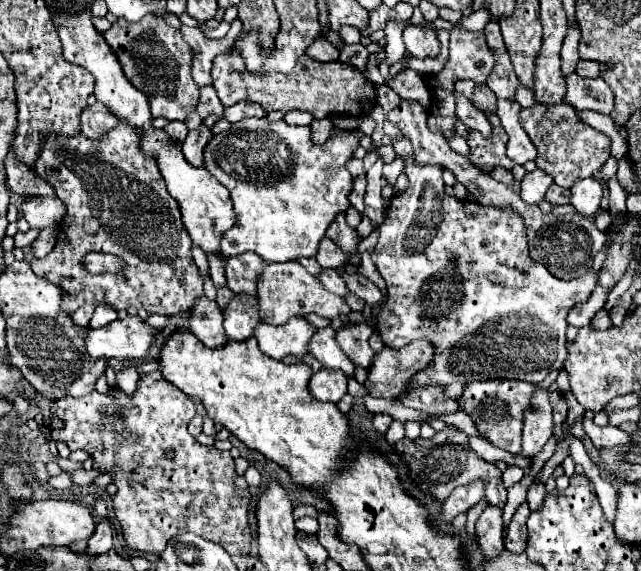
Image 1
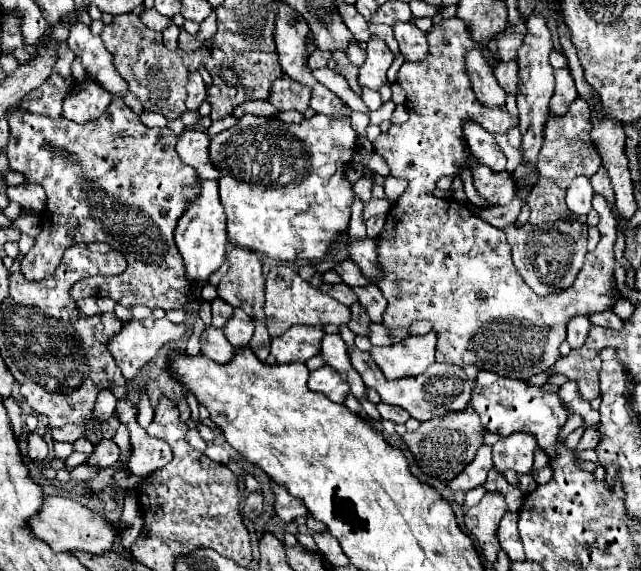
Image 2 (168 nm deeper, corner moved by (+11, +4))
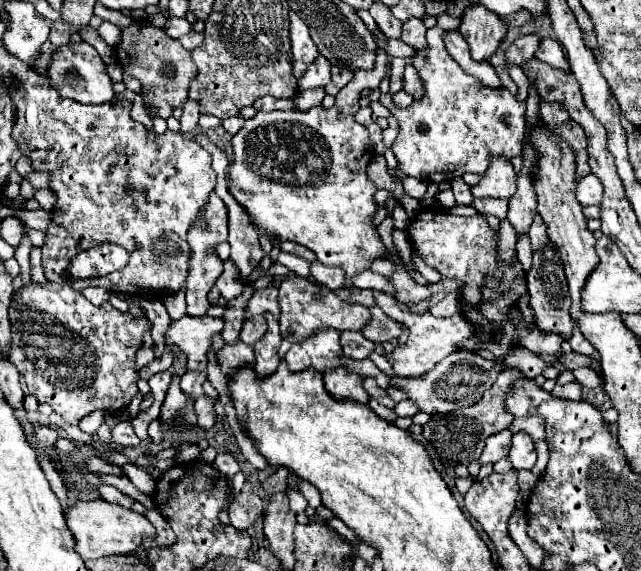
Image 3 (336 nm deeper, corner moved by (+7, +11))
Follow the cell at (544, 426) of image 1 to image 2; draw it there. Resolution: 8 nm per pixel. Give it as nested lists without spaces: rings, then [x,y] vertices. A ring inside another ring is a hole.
[[[512,433],[506,439],[500,439],[492,447],[492,461],[498,471],[512,469],[516,473],[530,473],[536,449],[536,437],[524,433]]]

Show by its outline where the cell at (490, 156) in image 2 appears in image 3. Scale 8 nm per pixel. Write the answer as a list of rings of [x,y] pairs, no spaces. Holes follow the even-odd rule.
[[[494,156],[488,172],[482,176],[482,182],[472,186],[474,198],[490,196],[510,200],[516,192],[516,174],[510,162],[502,160],[502,156]]]

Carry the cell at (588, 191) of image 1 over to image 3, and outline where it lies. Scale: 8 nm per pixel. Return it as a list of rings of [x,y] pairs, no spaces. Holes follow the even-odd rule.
[[[594,174],[584,176],[578,182],[576,188],[576,198],[582,206],[590,206],[590,204],[600,204],[602,202],[602,184]]]

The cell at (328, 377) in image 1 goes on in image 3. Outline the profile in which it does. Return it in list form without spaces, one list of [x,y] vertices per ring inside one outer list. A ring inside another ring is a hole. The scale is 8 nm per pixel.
[[[344,368],[324,372],[324,386],[326,386],[326,392],[338,402],[354,400],[358,404],[368,404],[370,400],[370,396],[364,392],[362,376],[354,372],[346,372]]]

